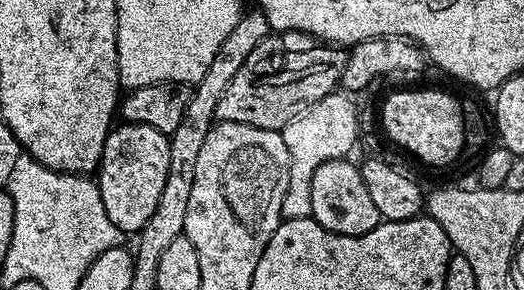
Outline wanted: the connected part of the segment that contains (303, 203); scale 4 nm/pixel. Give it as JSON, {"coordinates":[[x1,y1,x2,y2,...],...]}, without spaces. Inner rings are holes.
{"coordinates":[[350,94,326,95,317,105,301,113,289,125,283,127,285,149,289,149,289,189,285,189,285,201,281,201,283,219,306,219,311,214,311,186,313,173,325,165,325,161,346,159,359,139,359,111]]}

